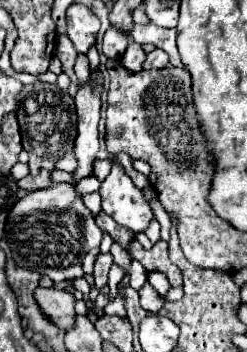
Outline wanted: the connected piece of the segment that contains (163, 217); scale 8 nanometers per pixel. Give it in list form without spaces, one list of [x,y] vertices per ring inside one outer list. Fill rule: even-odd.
[[[154,197],[149,202],[150,207],[160,223],[161,230],[160,235],[161,239],[168,242],[170,240],[170,228],[171,228],[171,220],[169,214],[164,210],[163,206],[161,205],[158,197]]]

